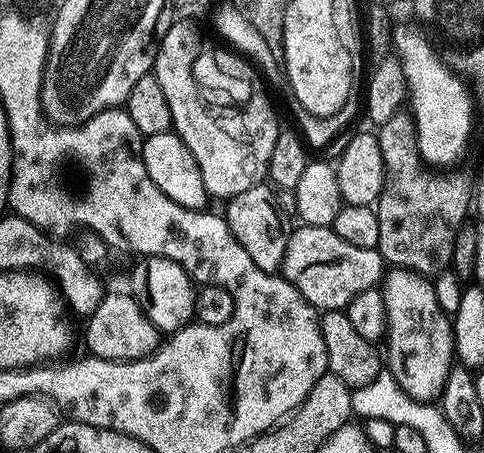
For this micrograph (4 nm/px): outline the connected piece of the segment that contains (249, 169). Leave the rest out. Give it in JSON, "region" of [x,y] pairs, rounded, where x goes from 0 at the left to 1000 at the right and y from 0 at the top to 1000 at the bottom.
{"region":[[[360,44],[324,99],[312,161],[320,177],[329,177],[337,214],[353,236],[355,294],[368,296],[378,318],[395,327],[395,344],[403,344],[403,362],[411,362],[411,380],[419,380],[419,406],[434,439],[471,442],[550,400],[576,278],[548,269],[548,260],[564,252],[564,234],[548,216],[519,219],[506,234],[506,252],[473,234],[430,234],[419,225],[413,196],[397,168],[403,130],[399,102],[413,93],[415,75],[403,51]]]}

